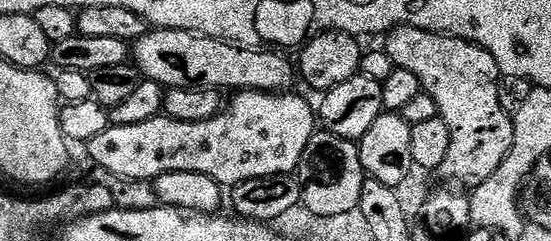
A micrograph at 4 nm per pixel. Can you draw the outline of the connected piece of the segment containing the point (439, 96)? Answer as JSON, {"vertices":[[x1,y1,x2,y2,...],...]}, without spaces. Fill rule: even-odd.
{"vertices":[[412,26,388,30,385,41,387,55,395,68,405,68,405,72,417,76,420,91,437,104,439,117,449,124,449,152,441,174,463,188,474,188,489,180,501,168,501,160,509,156,509,148,513,148,513,118,501,108,498,99,501,75,491,53,476,42]]}

